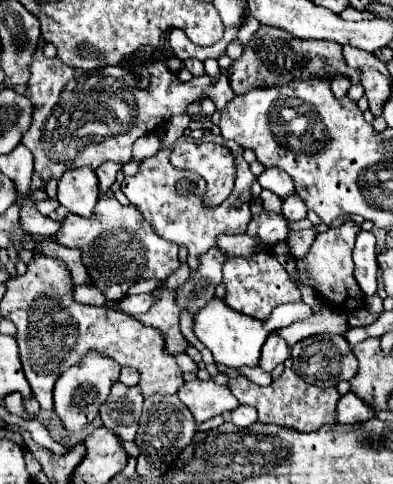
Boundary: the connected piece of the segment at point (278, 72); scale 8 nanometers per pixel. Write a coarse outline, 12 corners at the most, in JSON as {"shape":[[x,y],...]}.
{"shape":[[263,25],[229,71],[235,95],[293,79],[331,81],[347,67],[339,43]]}

